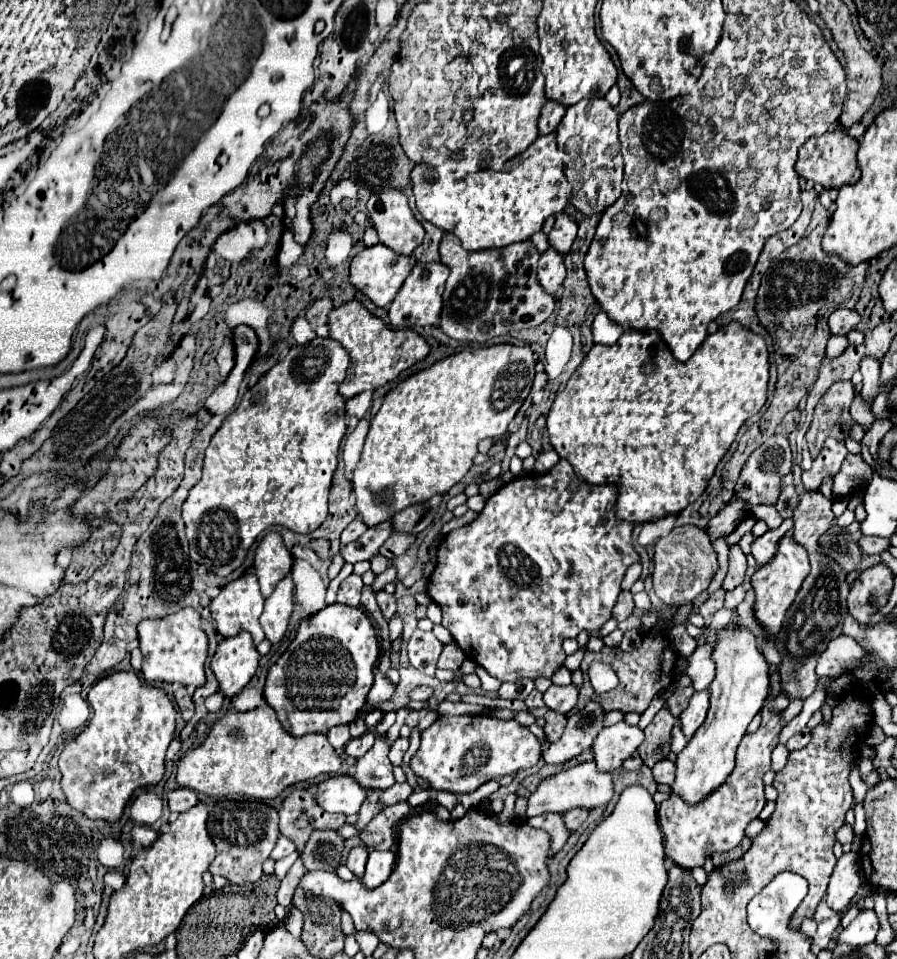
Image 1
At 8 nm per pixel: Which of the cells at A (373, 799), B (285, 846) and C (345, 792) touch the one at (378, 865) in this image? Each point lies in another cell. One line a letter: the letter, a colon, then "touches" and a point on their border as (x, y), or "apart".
A: apart
B: apart
C: apart

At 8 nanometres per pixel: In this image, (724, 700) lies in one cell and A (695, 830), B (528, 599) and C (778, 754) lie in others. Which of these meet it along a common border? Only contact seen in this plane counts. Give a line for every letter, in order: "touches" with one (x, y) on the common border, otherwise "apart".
A: touches (714, 788)
B: apart
C: apart

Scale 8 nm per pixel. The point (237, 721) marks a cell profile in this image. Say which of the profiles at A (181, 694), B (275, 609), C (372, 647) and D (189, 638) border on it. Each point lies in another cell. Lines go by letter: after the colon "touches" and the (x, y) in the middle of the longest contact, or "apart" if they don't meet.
A: apart
B: apart
C: touches (287, 730)
D: apart

